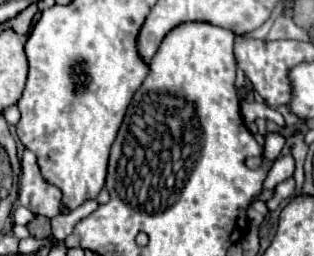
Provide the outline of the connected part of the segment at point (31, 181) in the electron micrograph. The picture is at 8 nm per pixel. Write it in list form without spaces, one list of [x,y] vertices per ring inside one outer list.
[[[28,149],[22,155],[20,203],[28,207],[34,215],[44,215],[48,219],[56,217],[62,211],[62,193],[58,191],[58,187],[42,179],[36,155]]]

